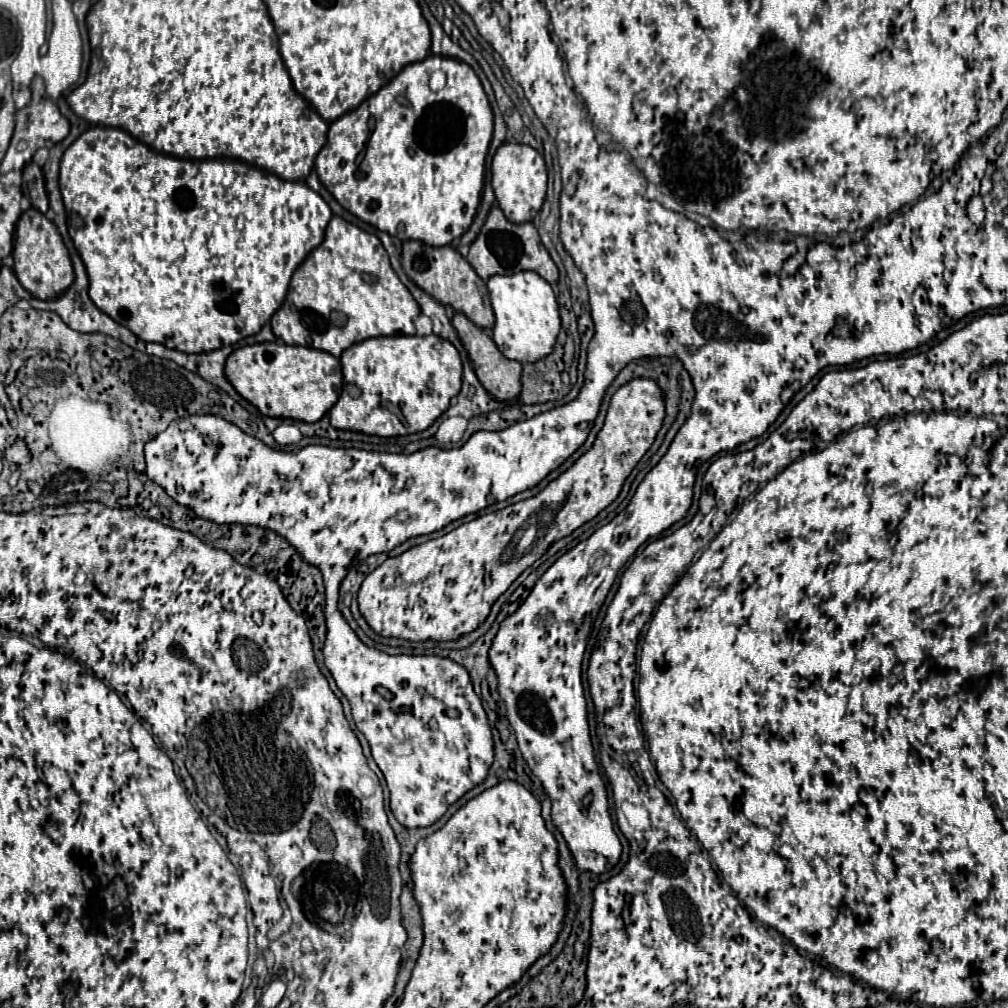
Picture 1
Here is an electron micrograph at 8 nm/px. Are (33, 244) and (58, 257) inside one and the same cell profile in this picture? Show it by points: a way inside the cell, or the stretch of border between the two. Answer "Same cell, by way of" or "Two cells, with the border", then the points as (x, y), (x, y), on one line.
Same cell, by way of (45, 251)

